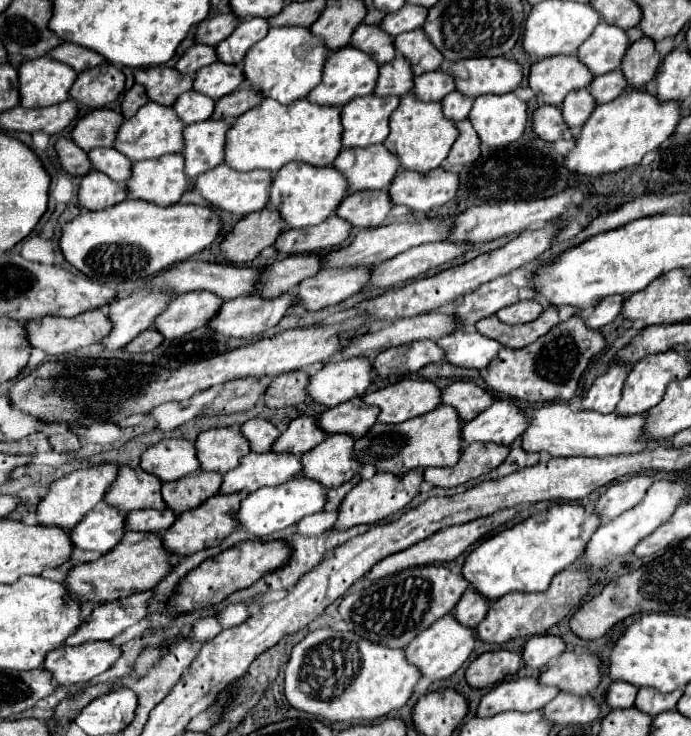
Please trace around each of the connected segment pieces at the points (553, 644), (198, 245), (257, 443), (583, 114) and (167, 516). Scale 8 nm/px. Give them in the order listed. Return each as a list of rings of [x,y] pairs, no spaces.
[[[538,635],[530,637],[524,645],[524,663],[528,667],[540,669],[548,665],[552,659],[556,659],[560,653],[564,653],[566,643],[560,635]]]
[[[126,199],[102,211],[80,213],[74,221],[66,223],[60,237],[60,249],[66,261],[70,261],[90,279],[102,283],[124,283],[158,275],[164,269],[170,269],[172,265],[192,257],[194,253],[200,253],[218,237],[220,229],[222,229],[220,215],[216,217],[216,209],[212,207],[202,207],[192,203],[174,203],[168,207],[160,207],[156,203],[148,203],[142,199]]]
[[[252,419],[252,421],[246,421],[242,427],[240,427],[242,435],[248,439],[250,443],[250,451],[254,453],[266,453],[270,451],[274,439],[278,439],[278,429],[266,421],[266,419]]]
[[[576,89],[566,95],[562,103],[562,115],[574,135],[578,135],[578,131],[582,129],[582,125],[586,123],[586,119],[592,115],[594,109],[596,109],[596,99],[588,89]]]
[[[146,509],[146,511],[130,511],[124,521],[126,521],[126,531],[162,533],[174,523],[174,519],[176,519],[174,511]]]

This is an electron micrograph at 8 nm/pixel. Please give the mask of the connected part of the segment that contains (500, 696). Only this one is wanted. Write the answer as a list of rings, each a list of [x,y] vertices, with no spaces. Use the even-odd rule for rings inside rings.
[[[514,677],[490,689],[480,705],[478,717],[494,717],[504,711],[534,711],[542,709],[558,695],[558,687],[548,687],[538,677]]]

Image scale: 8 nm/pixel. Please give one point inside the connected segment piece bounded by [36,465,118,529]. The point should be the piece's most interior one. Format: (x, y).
(69, 498)

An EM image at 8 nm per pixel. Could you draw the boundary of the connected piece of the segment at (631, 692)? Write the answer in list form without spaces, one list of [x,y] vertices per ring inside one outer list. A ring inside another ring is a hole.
[[[614,681],[610,687],[608,687],[608,693],[606,693],[606,701],[612,709],[626,709],[626,707],[632,707],[634,705],[634,699],[636,699],[636,693],[638,693],[638,687],[626,683],[626,681]]]

